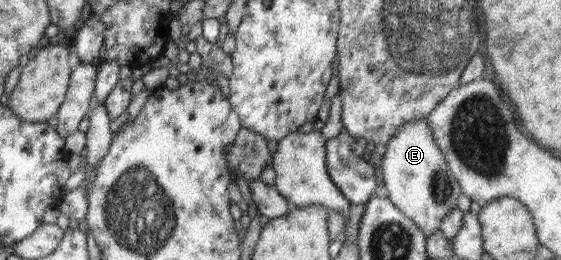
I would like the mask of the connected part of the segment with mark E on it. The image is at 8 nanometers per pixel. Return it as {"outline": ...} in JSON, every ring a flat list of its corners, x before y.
{"outline":[[427,120,401,125,399,133,386,143,380,166,383,169,383,185,391,203,414,221,425,237,440,230,441,220,457,207,462,192]]}

